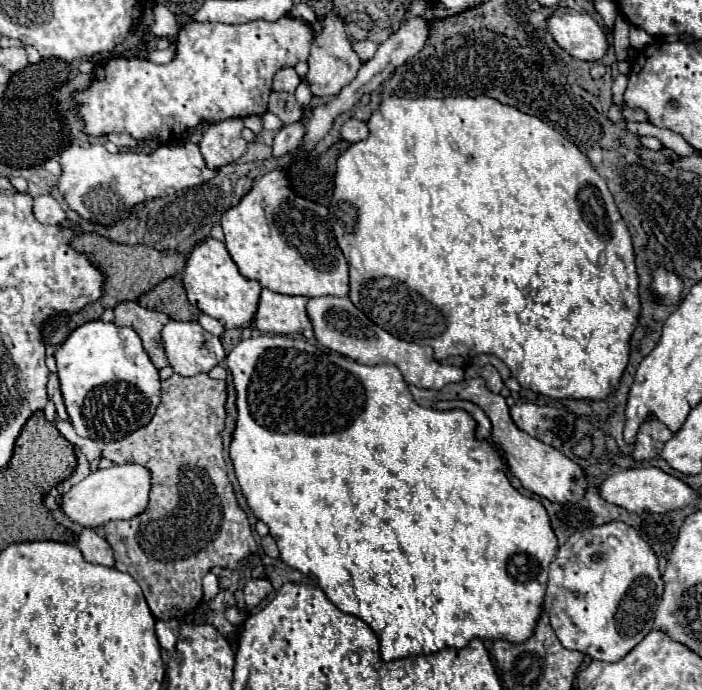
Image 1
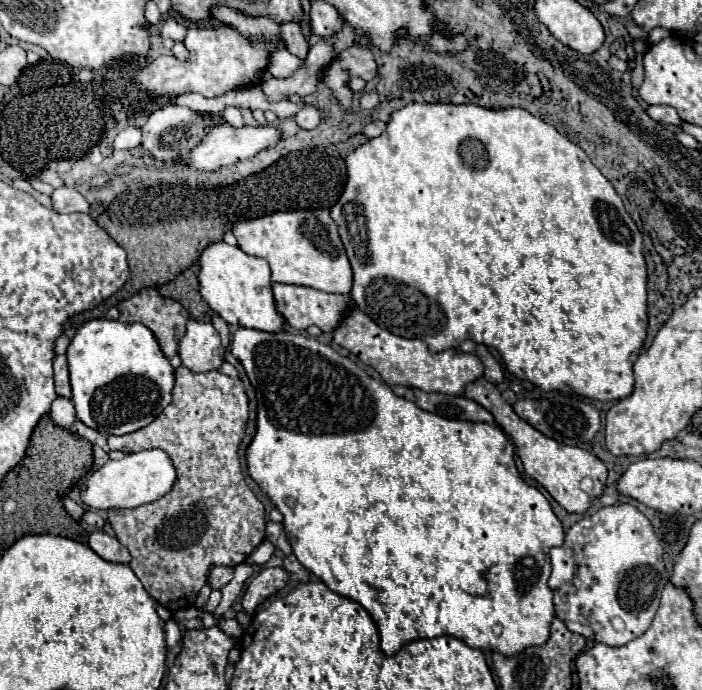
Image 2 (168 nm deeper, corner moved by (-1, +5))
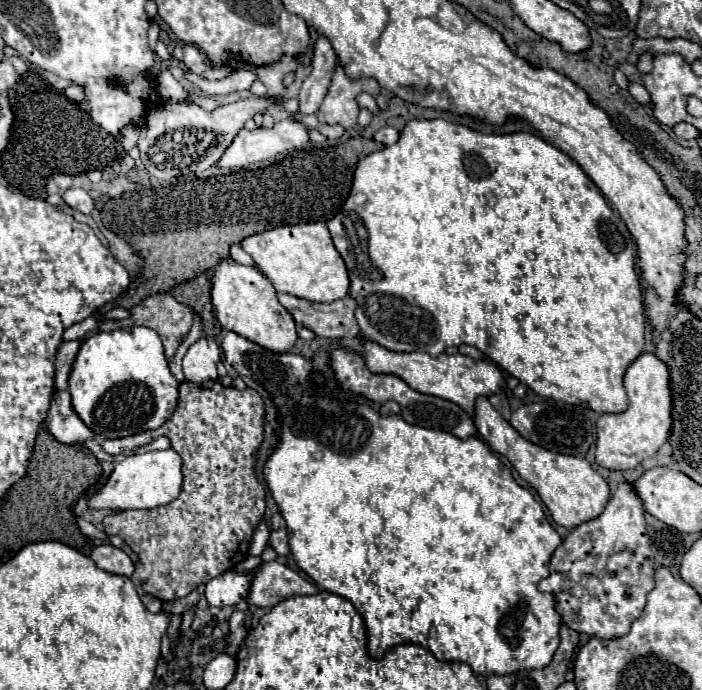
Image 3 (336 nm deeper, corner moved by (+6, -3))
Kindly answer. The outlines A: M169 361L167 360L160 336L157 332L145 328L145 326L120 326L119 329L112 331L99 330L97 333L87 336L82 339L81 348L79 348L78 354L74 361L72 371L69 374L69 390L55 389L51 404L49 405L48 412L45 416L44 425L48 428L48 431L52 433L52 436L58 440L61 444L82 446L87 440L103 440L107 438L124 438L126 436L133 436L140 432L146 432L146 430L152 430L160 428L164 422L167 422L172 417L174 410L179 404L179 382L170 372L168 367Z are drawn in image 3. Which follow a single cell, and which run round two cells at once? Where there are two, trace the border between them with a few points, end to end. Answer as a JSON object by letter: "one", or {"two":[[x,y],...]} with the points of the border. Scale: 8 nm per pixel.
{"A":{"two":[[69,390],[71,406],[98,438]]}}

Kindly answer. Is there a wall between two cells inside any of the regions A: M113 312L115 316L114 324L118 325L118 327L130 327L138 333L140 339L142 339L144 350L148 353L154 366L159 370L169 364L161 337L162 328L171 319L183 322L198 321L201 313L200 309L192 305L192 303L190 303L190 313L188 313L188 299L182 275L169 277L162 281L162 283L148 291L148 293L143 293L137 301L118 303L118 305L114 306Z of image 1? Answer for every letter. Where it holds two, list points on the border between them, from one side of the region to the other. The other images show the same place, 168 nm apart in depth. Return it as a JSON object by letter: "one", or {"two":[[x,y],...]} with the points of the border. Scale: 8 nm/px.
{"A":{"two":[[138,300],[146,308],[160,310],[171,318]]}}

